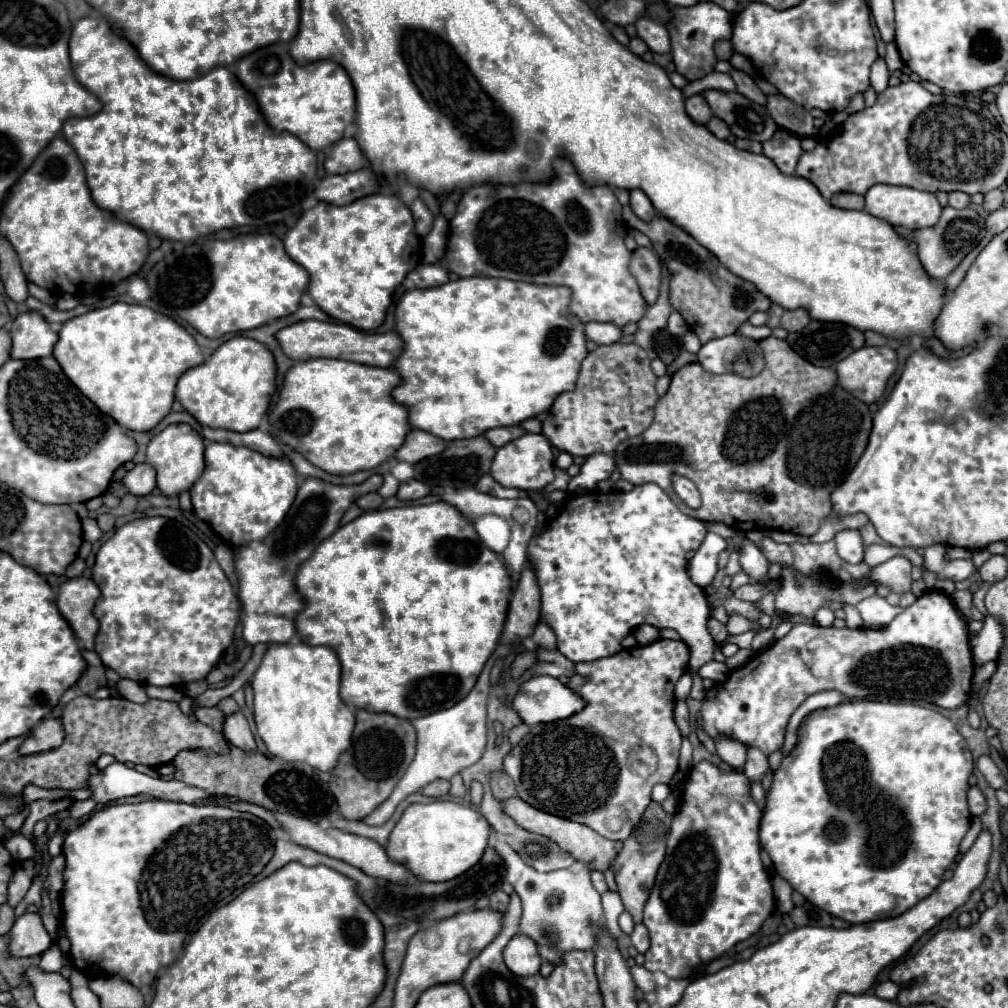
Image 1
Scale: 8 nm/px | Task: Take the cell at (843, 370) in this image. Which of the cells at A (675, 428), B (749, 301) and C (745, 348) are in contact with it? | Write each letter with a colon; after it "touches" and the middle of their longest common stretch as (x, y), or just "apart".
A: touches (847, 390)
B: apart
C: apart

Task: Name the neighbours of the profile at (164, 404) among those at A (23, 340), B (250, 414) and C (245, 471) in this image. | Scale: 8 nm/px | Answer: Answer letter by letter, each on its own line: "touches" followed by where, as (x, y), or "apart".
A: touches (56, 341)
B: touches (184, 372)
C: apart

